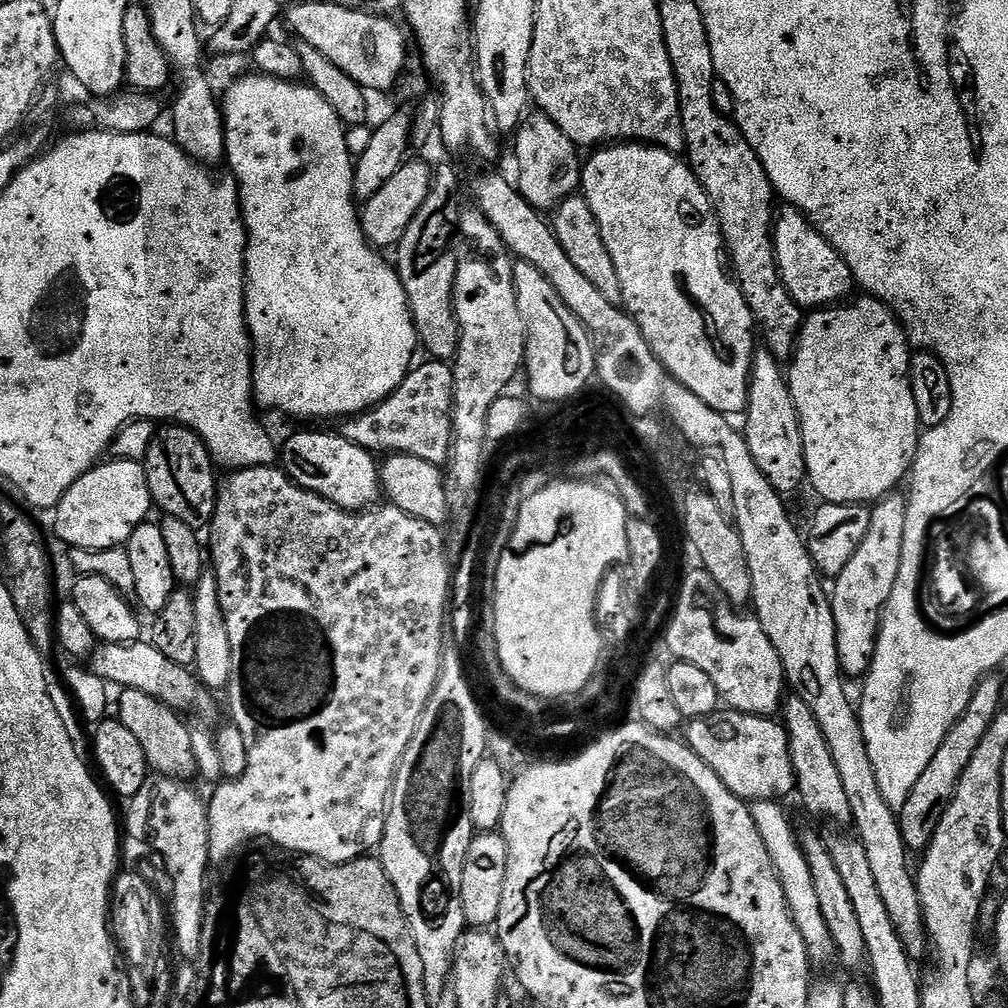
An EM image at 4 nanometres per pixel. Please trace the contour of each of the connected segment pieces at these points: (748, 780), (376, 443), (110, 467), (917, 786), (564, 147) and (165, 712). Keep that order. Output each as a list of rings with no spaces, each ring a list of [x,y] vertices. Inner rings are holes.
[[[717,710],[711,716],[687,721],[687,727],[688,747],[694,754],[698,754],[698,758],[702,758],[702,762],[706,762],[706,766],[710,766],[710,770],[714,770],[714,774],[718,774],[725,786],[741,800],[770,800],[795,789],[796,777],[793,775],[792,754],[788,749],[788,732],[779,719]]]
[[[425,359],[425,364],[417,363],[412,371],[381,404],[375,404],[366,412],[349,416],[339,421],[338,435],[354,442],[354,446],[362,446],[362,450],[373,454],[391,454],[394,456],[413,456],[422,458],[422,462],[447,465],[452,453],[452,387],[454,378],[452,368],[443,360]]]
[[[108,458],[78,477],[74,486],[62,494],[54,509],[56,521],[52,528],[57,538],[68,544],[69,549],[123,548],[130,534],[134,534],[134,530],[138,530],[138,526],[149,519],[148,511],[153,511],[153,508],[143,463],[139,460]]]
[[[989,674],[981,680],[970,698],[970,706],[966,706],[962,718],[954,722],[942,746],[938,746],[938,754],[930,758],[930,766],[922,770],[922,778],[914,782],[914,790],[910,790],[910,798],[906,798],[903,807],[898,810],[902,838],[908,843],[909,849],[923,850],[928,847],[928,843],[934,838],[934,830],[938,830],[938,822],[942,822],[942,814],[946,806],[950,806],[954,798],[954,790],[958,790],[962,770],[970,766],[970,758],[974,758],[974,750],[978,750],[978,742],[986,738],[986,730],[990,730],[994,718],[1000,715],[1002,711],[1000,699],[1004,696],[1004,684],[998,677],[999,675]]]
[[[536,110],[525,115],[520,127],[514,133],[516,139],[516,168],[520,171],[518,187],[520,193],[537,210],[555,210],[567,196],[573,195],[580,188],[582,175],[582,156],[578,145],[570,142],[549,116]]]
[[[123,689],[120,695],[120,713],[118,719],[142,746],[142,754],[146,754],[146,762],[153,773],[173,778],[189,778],[197,775],[194,751],[191,749],[190,736],[186,723],[174,711],[162,702],[150,698],[150,694],[142,694],[142,690]]]

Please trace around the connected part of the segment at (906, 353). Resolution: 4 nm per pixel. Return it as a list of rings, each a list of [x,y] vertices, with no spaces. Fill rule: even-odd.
[[[861,295],[861,300],[853,299],[847,306],[832,306],[827,310],[812,310],[803,317],[800,326],[800,336],[796,339],[796,351],[787,369],[788,389],[792,391],[796,413],[800,415],[800,429],[802,430],[802,442],[806,454],[807,483],[821,497],[821,501],[830,504],[862,504],[871,505],[877,500],[897,491],[900,483],[905,483],[906,477],[912,471],[912,464],[916,461],[916,451],[920,445],[922,425],[918,418],[918,406],[914,406],[914,394],[912,393],[912,375],[908,373],[912,365],[908,334],[904,331],[895,312],[889,305],[883,304],[875,296]]]

